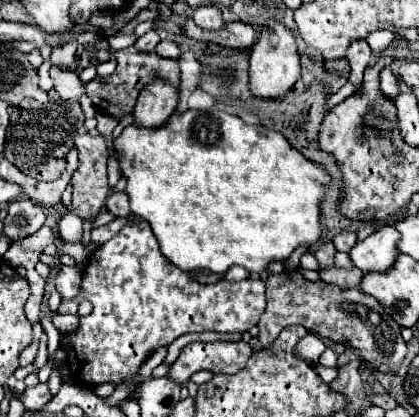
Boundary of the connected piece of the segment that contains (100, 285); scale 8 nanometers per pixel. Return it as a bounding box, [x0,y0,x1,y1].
[59,220,265,386]

